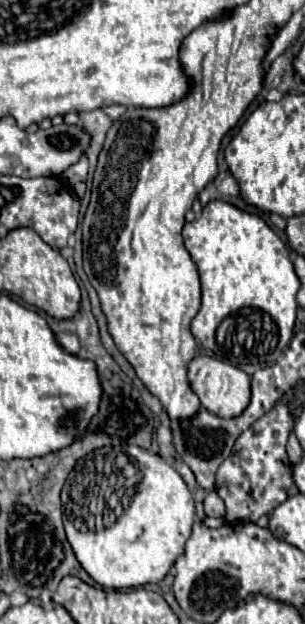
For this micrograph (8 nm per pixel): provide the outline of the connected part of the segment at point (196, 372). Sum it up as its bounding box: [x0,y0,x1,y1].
[188,356,250,418]

